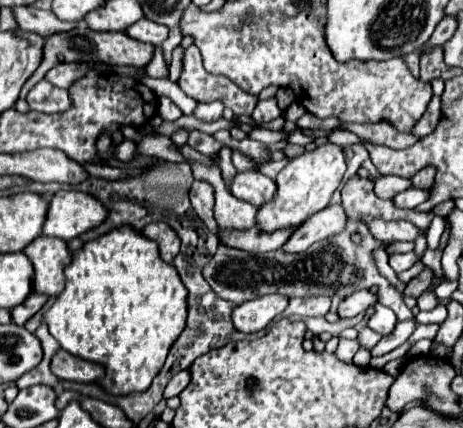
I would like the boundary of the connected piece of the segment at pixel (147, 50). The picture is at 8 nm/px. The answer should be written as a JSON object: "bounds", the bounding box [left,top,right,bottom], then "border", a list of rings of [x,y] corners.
{"bounds":[19,24,154,98],"border":[[[78,24],[74,30],[66,32],[66,34],[52,34],[50,38],[46,38],[44,44],[44,60],[38,66],[38,70],[32,74],[32,78],[26,82],[26,86],[22,88],[19,98],[24,98],[28,94],[28,90],[40,82],[44,78],[44,74],[54,68],[56,64],[62,62],[104,62],[104,64],[118,64],[118,66],[140,66],[144,68],[154,56],[154,46],[152,44],[144,44],[138,40],[132,40],[126,32],[94,32],[90,30],[86,24]]]}

